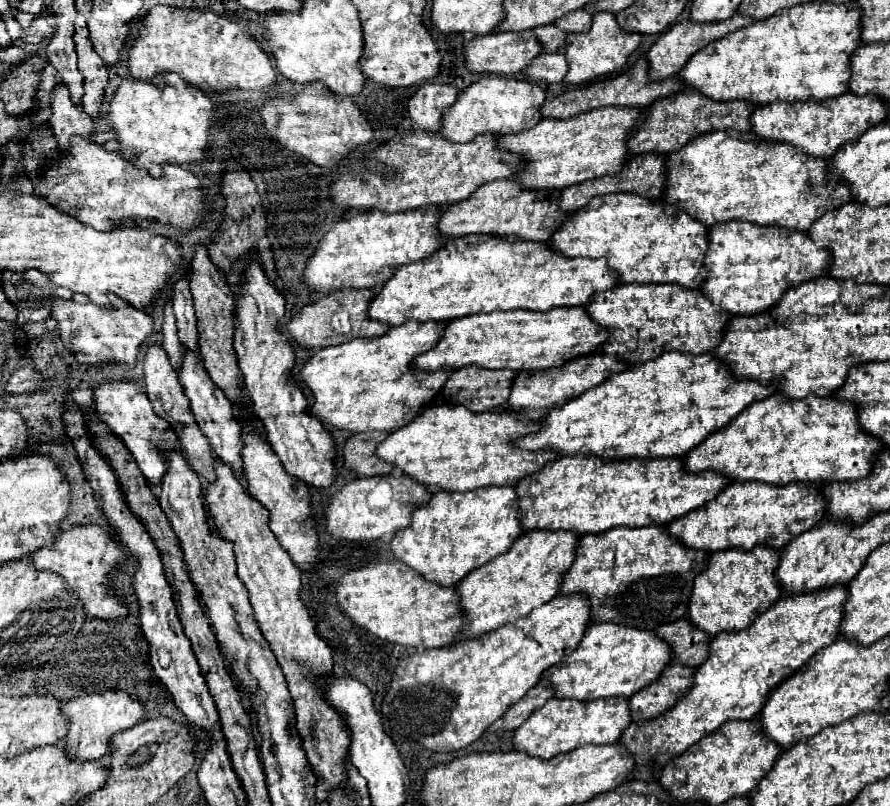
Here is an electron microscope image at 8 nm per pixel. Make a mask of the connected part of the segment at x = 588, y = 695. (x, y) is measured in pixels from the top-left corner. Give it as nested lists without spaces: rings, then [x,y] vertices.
[[[599,623],[589,625],[579,645],[543,673],[551,681],[555,697],[571,697],[577,701],[605,699],[605,697],[631,697],[639,689],[657,679],[665,665],[669,665],[671,649],[657,635],[625,625]]]

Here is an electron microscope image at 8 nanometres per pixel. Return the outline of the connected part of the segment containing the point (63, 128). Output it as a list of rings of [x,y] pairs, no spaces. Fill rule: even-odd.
[[[57,83],[51,91],[51,117],[49,125],[55,131],[55,137],[61,147],[67,147],[73,135],[89,135],[93,131],[91,117],[83,111],[81,105],[75,105],[69,99],[69,89],[65,83]]]

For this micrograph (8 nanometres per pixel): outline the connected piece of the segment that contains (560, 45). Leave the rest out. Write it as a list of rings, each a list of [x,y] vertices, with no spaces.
[[[553,25],[535,27],[539,43],[543,43],[545,53],[563,53],[565,51],[565,33]]]

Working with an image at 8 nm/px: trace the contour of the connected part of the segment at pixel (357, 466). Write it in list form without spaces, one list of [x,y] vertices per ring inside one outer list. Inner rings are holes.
[[[369,431],[369,433],[355,433],[347,439],[343,445],[343,463],[351,471],[355,471],[359,477],[375,477],[375,475],[387,475],[393,465],[387,461],[381,461],[375,455],[375,447],[387,437],[387,431]]]

